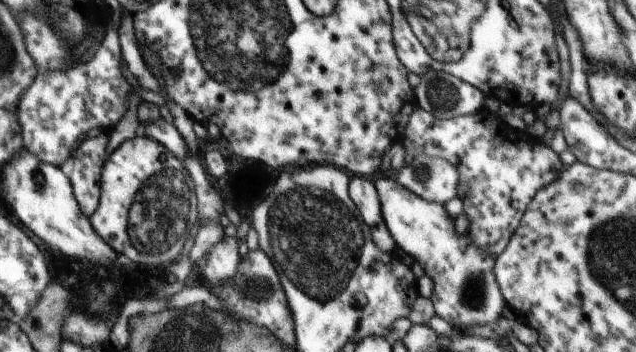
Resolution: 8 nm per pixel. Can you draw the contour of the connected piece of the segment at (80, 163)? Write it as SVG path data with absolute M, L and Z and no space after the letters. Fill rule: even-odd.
M103 130L96 137L83 140L66 168L76 202L87 217L97 209L100 200L101 172L110 134Z

